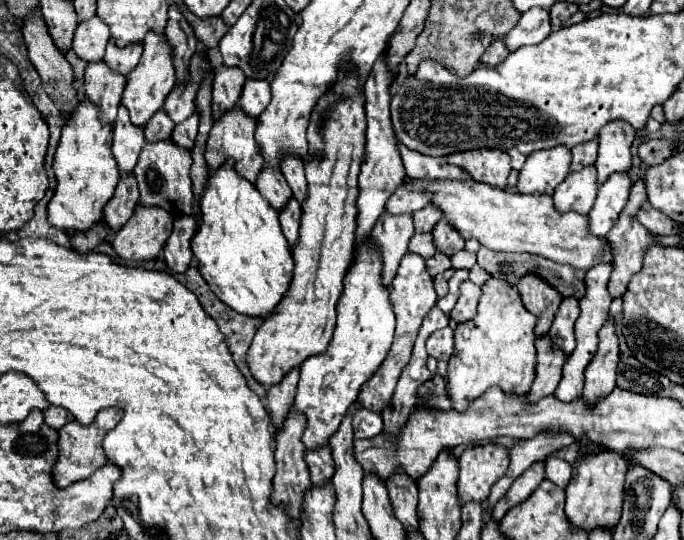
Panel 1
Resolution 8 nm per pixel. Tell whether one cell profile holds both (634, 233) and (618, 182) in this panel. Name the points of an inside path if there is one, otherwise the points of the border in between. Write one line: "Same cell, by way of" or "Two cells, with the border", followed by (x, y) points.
Two cells, with the border (606, 237), (617, 223), (623, 208), (627, 206), (632, 185)

